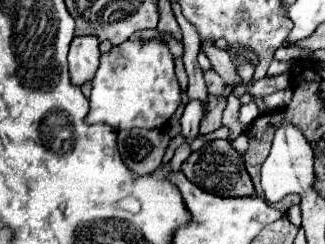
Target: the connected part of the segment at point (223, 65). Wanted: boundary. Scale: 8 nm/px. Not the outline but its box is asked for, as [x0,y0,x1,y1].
[202,40,242,86]

